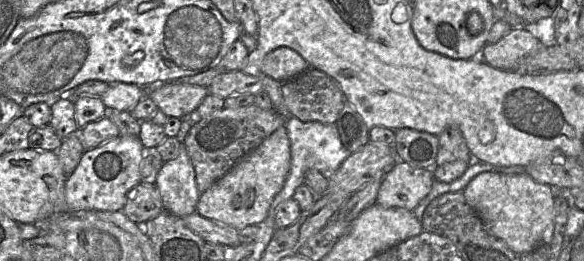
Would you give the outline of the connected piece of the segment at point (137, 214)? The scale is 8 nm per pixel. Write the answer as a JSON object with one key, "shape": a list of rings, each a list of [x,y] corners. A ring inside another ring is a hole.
{"shape":[[[140,183],[134,187],[122,212],[134,223],[144,226],[164,211],[155,184]]]}

